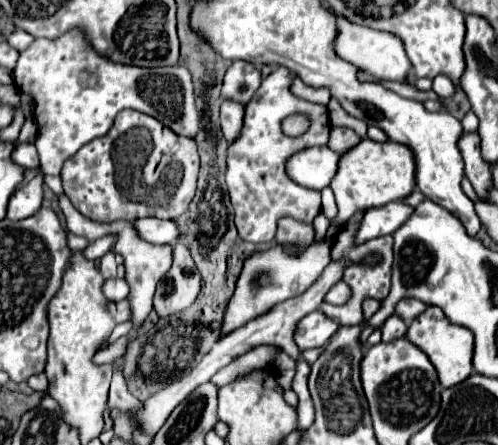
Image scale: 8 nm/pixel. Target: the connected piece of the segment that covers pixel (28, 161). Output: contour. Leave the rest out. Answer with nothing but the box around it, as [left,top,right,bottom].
[14,142,40,168]

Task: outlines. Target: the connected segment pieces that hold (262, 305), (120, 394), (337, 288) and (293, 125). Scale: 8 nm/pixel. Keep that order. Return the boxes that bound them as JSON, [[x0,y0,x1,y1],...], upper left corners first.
[[222,240,330,336],[108,356,142,410],[324,280,350,304],[282,114,308,136]]

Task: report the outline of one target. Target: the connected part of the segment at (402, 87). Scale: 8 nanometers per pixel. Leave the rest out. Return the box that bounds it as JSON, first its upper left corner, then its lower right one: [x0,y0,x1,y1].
[382,82,439,102]

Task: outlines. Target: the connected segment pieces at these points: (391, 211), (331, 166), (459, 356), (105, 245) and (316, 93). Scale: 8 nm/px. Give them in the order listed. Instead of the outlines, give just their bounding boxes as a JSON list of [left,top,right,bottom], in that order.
[[356,202,414,244],[286,146,340,190],[406,306,474,388],[84,236,114,260],[290,76,330,106]]

